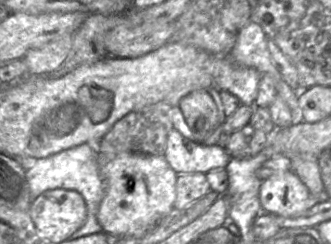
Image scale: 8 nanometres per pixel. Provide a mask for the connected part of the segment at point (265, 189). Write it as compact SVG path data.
M293 170L264 180L260 186L259 199L264 212L282 217L300 215L314 204L308 187Z

